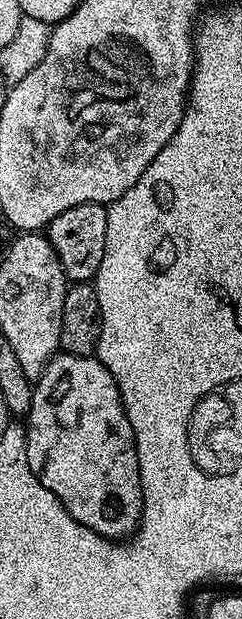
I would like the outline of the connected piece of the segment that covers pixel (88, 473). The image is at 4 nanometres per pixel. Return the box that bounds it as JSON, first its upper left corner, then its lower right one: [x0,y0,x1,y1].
[25,352,142,538]

